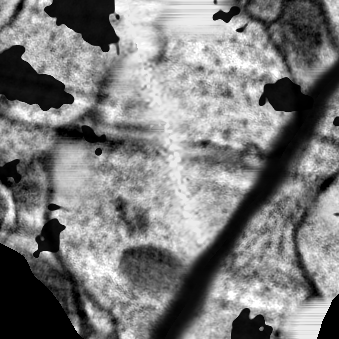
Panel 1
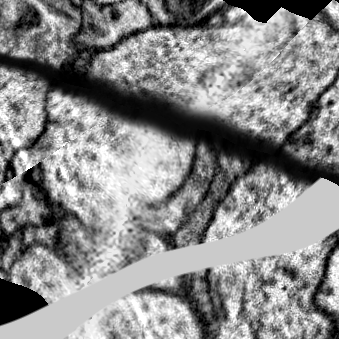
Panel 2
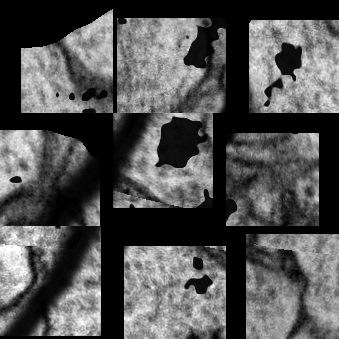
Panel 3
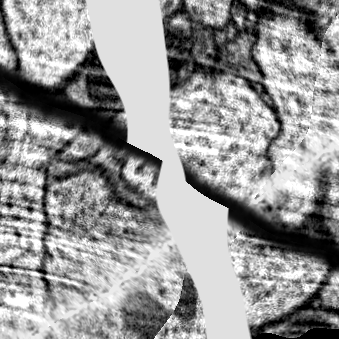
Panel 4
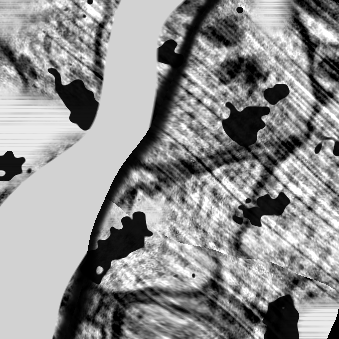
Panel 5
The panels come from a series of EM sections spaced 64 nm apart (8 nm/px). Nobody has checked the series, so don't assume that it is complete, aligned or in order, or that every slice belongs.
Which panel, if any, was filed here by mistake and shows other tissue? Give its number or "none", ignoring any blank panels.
none

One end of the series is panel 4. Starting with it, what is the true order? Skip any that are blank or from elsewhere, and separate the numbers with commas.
4, 2, 1, 3, 5

